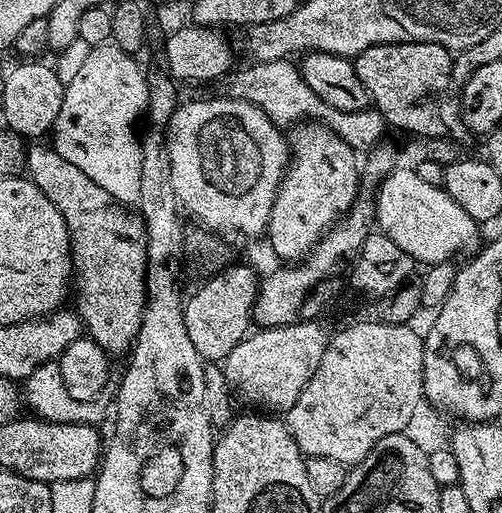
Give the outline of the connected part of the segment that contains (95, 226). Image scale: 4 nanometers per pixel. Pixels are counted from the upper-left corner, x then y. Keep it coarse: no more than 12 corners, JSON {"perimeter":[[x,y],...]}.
{"perimeter":[[31,144],[25,174],[61,212],[73,303],[109,356],[147,307],[147,227]]}

